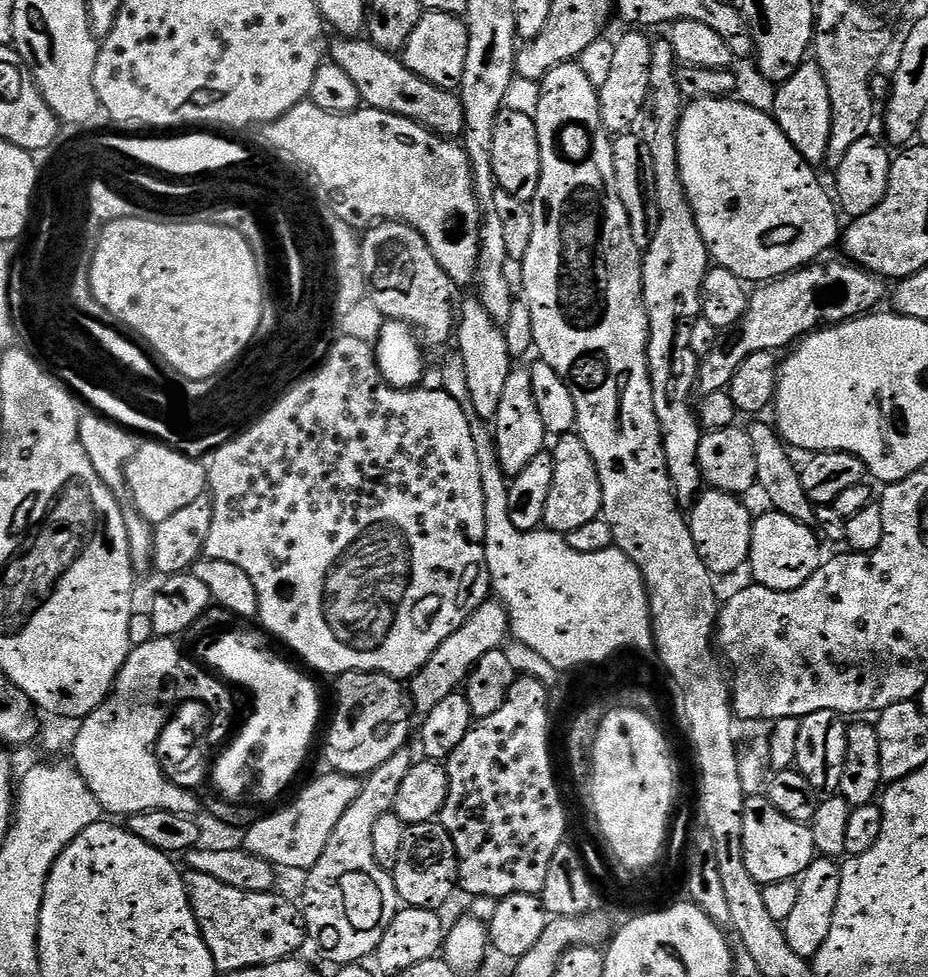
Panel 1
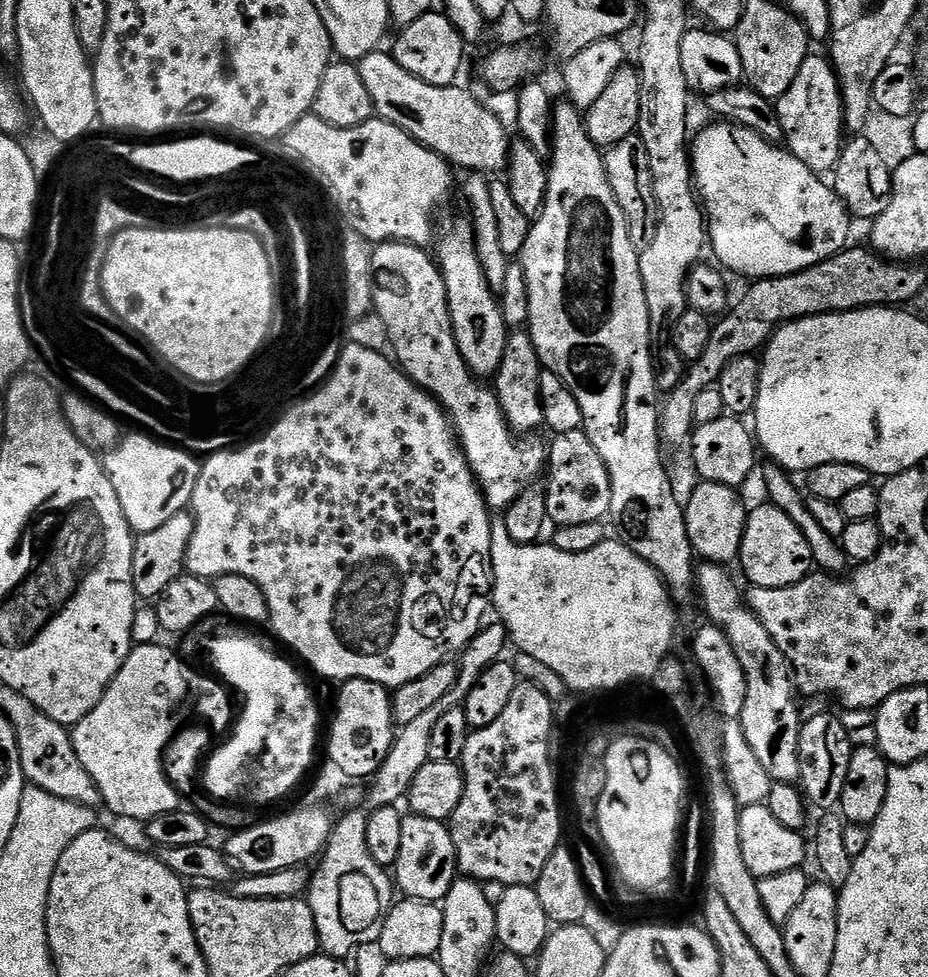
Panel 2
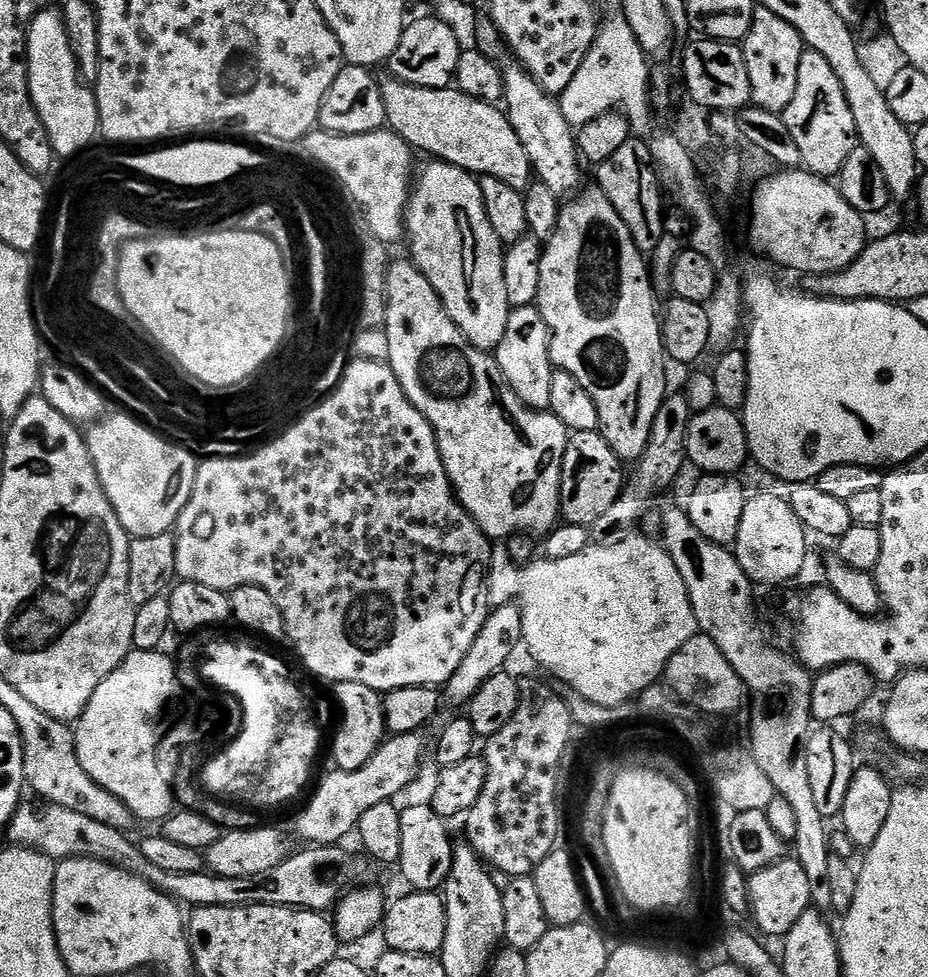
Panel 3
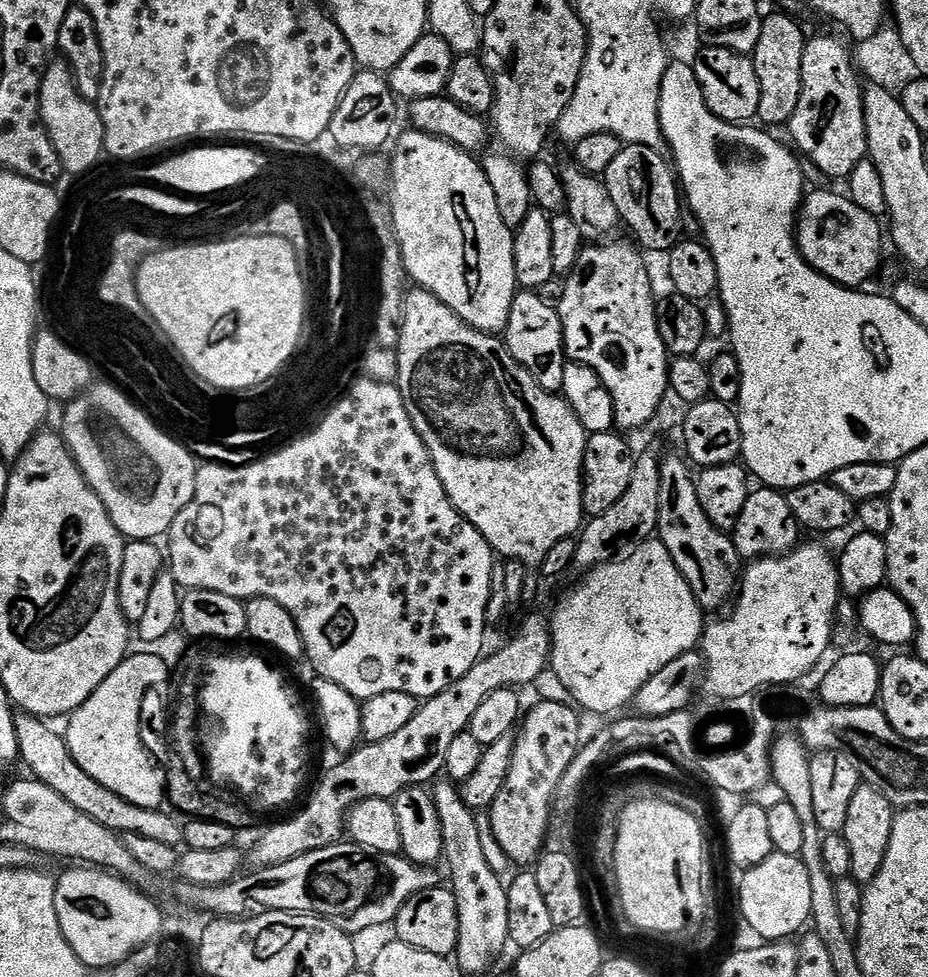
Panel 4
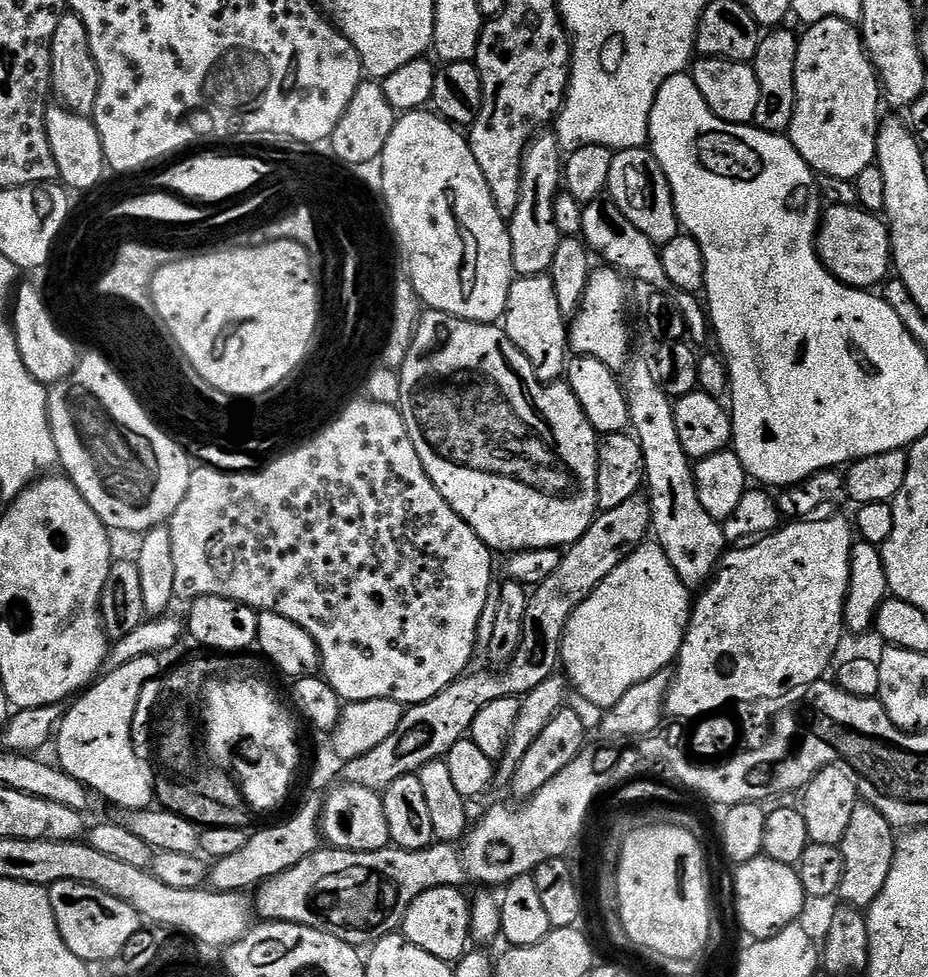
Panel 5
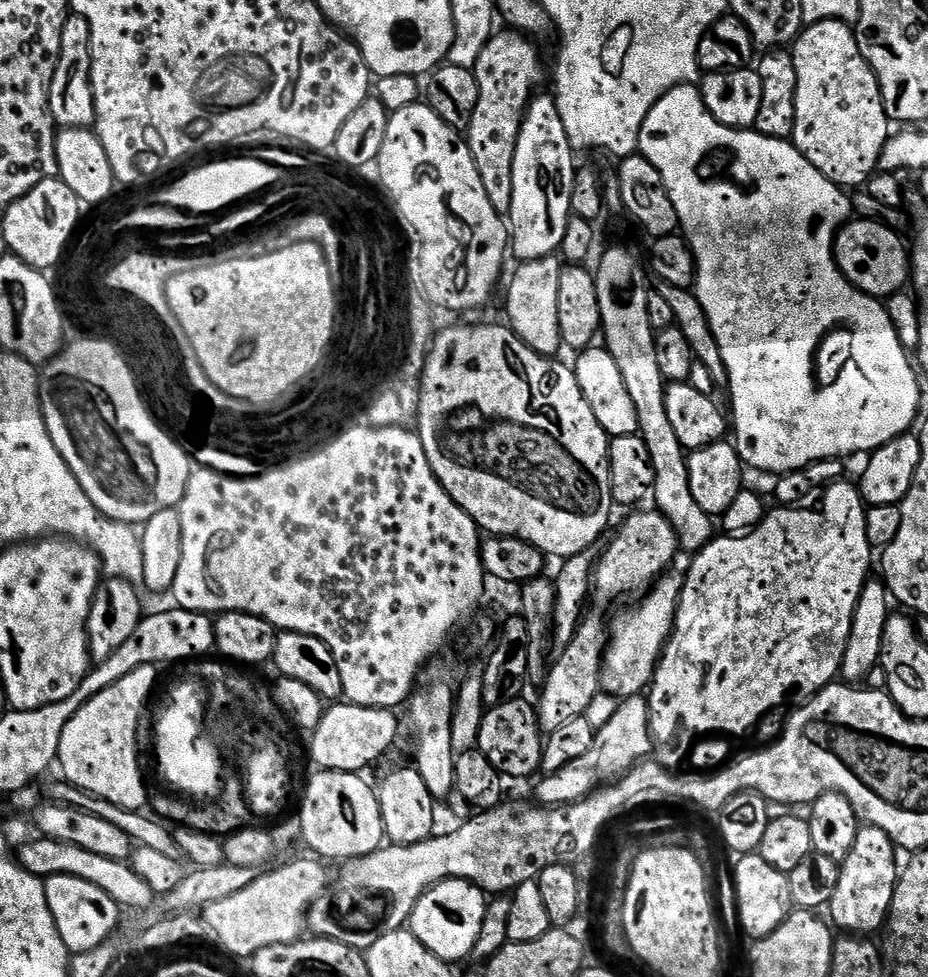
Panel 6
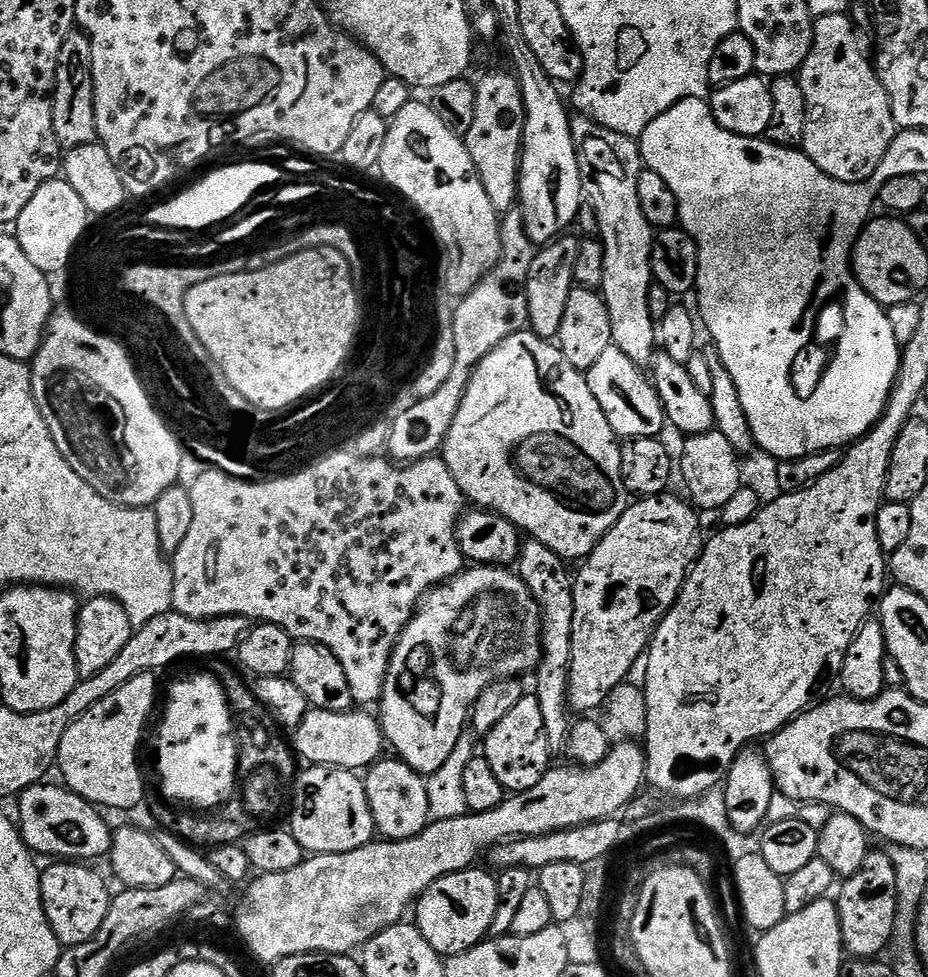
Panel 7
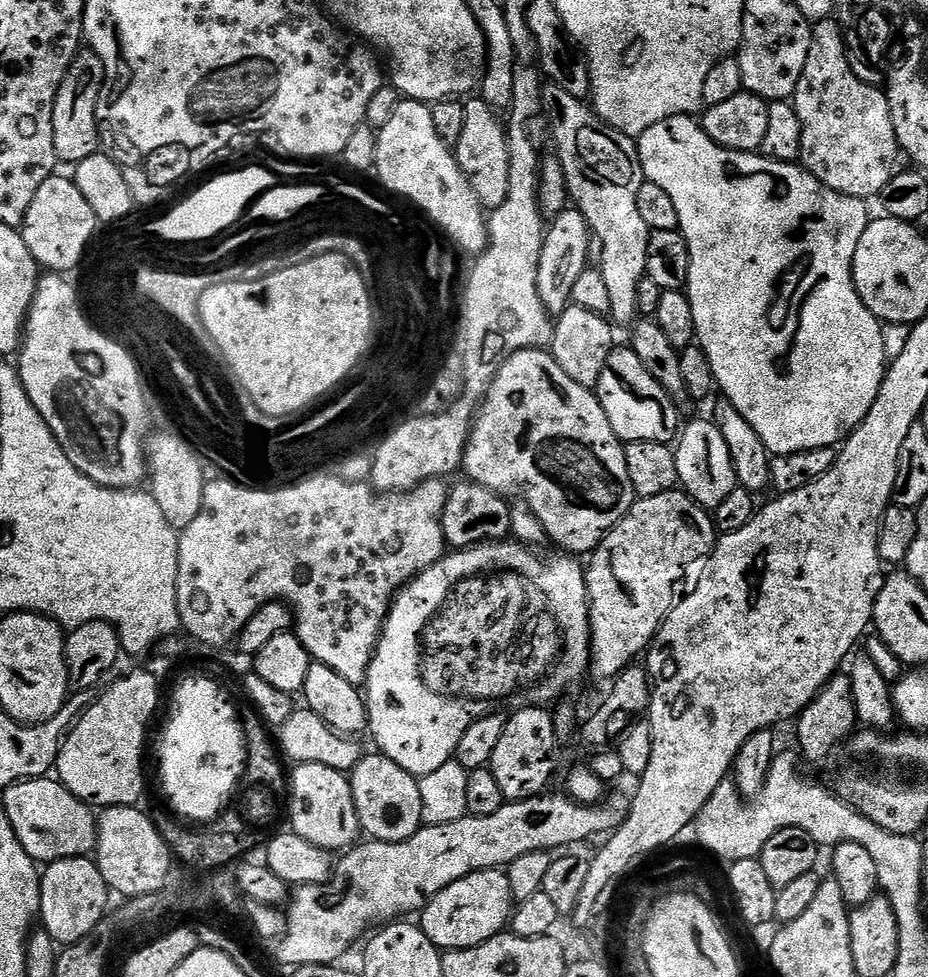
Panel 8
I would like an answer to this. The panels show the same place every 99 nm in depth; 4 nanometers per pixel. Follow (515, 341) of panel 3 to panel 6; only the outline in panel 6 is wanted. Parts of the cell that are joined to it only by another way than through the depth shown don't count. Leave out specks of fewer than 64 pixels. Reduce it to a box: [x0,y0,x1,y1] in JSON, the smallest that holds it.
[507,254,565,357]

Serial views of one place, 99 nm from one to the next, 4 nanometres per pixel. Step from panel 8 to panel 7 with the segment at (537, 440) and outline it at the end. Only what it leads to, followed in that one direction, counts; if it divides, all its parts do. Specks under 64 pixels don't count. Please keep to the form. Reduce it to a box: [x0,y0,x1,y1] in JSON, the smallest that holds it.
[442,330,630,562]

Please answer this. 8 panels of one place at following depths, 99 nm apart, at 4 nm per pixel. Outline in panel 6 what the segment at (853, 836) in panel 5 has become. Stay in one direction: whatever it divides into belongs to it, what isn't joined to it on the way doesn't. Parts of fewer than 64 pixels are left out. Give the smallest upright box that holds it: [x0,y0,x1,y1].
[827,824,898,934]

